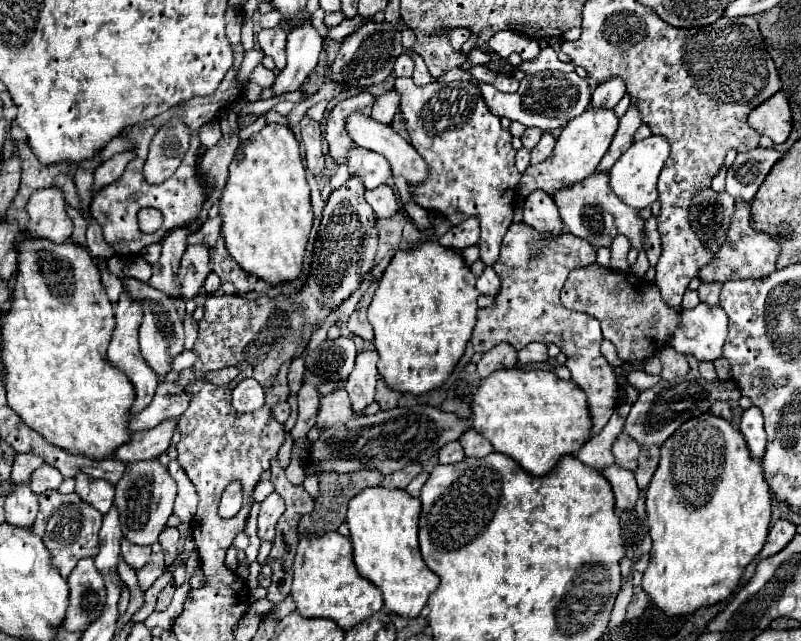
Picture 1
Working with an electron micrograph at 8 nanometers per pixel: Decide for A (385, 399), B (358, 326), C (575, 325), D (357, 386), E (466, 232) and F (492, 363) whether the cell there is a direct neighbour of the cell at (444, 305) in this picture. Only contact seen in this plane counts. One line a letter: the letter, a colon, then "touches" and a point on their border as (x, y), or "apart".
A: touches (389, 387)
B: touches (367, 310)
C: touches (475, 324)
D: touches (377, 362)
E: touches (446, 247)
F: apart

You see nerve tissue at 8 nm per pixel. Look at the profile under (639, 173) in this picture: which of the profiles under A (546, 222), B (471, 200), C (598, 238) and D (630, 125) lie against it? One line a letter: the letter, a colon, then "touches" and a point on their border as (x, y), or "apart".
A: apart
B: apart
C: touches (617, 195)
D: touches (619, 156)

